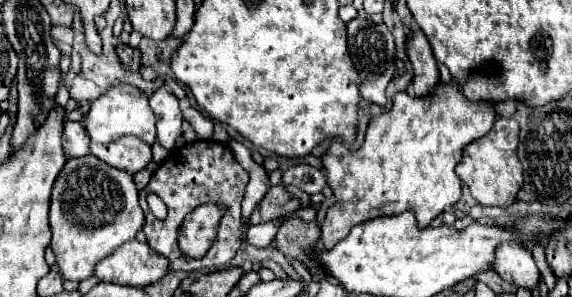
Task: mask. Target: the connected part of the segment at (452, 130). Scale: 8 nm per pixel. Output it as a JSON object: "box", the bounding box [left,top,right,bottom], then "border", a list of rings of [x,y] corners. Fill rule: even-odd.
{"box":[320,80,496,250],"border":[[[452,80],[450,84],[440,82],[432,96],[428,98],[410,98],[406,92],[398,92],[392,98],[392,108],[380,116],[376,116],[368,124],[366,142],[358,152],[348,152],[342,144],[334,142],[328,152],[322,156],[322,164],[326,170],[326,184],[332,188],[336,196],[336,204],[328,208],[324,222],[320,224],[320,238],[324,242],[324,250],[332,248],[340,238],[348,236],[348,230],[360,222],[378,218],[378,216],[396,216],[402,212],[414,212],[418,226],[426,228],[436,216],[446,212],[446,208],[454,206],[460,200],[460,178],[454,168],[462,158],[462,148],[476,138],[482,138],[490,132],[494,124],[496,112],[486,102],[472,102],[464,98],[458,84]]]}

